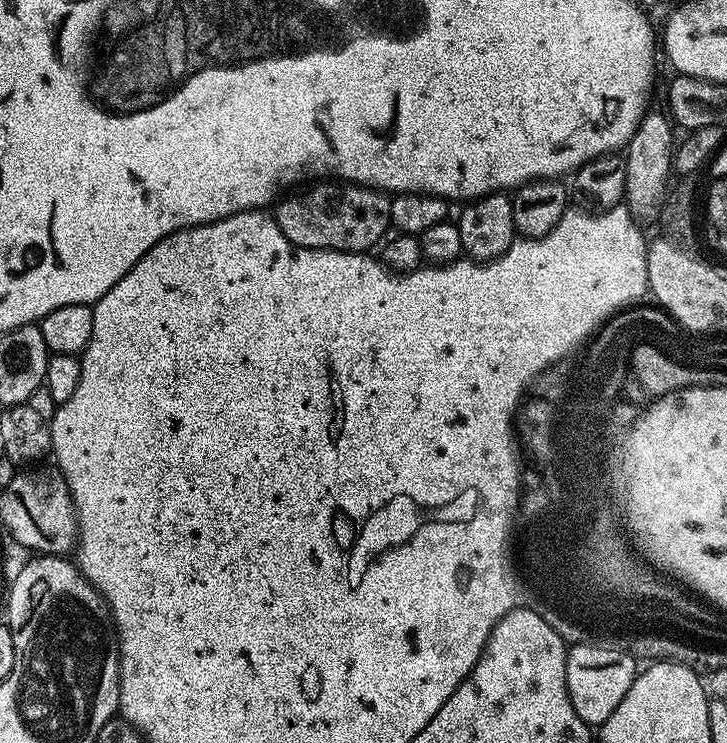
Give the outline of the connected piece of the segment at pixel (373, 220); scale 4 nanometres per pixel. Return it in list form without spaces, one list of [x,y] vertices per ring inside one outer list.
[[[351,182],[309,184],[312,184],[309,188],[301,187],[296,190],[301,192],[293,191],[288,194],[293,196],[285,195],[274,204],[276,224],[291,244],[298,248],[368,254],[373,251],[372,247],[376,243],[379,245],[389,235],[392,222],[389,193]]]

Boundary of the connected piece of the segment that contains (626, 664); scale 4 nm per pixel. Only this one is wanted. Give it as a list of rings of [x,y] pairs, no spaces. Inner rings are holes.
[[[573,644],[568,648],[566,658],[566,690],[570,694],[570,702],[589,726],[599,726],[618,710],[618,702],[626,698],[626,690],[636,681],[638,667],[637,657],[631,652],[623,652],[601,644]]]

